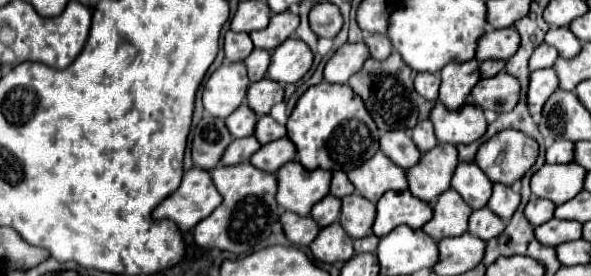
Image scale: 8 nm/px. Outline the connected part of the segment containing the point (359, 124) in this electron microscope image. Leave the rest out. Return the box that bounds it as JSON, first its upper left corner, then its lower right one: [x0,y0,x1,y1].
[288,81,380,171]

